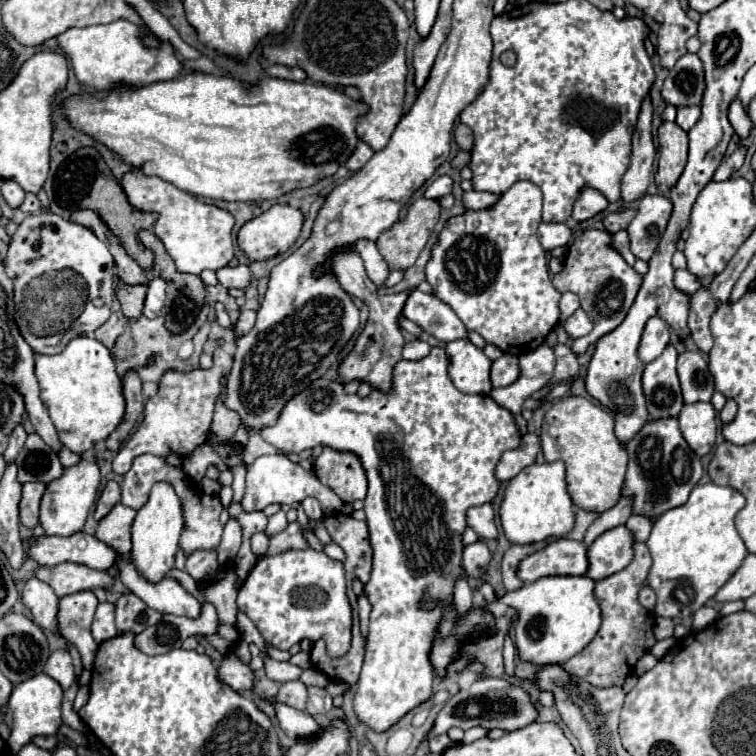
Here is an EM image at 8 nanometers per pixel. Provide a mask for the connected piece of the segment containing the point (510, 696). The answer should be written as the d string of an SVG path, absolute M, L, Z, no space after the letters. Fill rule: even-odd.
M479 679L469 689L461 689L457 695L453 695L445 707L439 711L435 719L435 727L429 731L427 739L447 733L451 727L471 729L471 727L483 727L483 729L503 729L503 731L517 731L527 727L539 717L537 705L531 701L529 693L523 691L517 685L511 685L505 679Z

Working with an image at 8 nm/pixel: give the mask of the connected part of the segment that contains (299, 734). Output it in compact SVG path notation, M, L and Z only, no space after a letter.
M271 699L279 727L285 731L285 735L289 739L307 739L307 737L315 737L315 733L319 733L319 729L323 729L309 713L293 709L285 703L279 703L277 699Z

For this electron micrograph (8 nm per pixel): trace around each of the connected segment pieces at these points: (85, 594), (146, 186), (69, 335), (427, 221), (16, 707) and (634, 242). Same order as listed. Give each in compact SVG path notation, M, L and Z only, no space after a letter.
M81 591L61 597L59 613L57 613L59 635L71 641L79 649L83 667L89 671L93 667L93 659L99 647L91 637L91 621L97 605L99 605L97 597L91 591Z
M131 169L121 179L123 191L129 197L129 203L139 211L153 211L159 215L155 223L155 235L163 241L167 253L175 261L179 273L193 273L199 275L205 269L219 271L229 265L233 259L233 215L213 207L199 203L193 195L177 189L175 185L161 181L159 177L147 177L139 169Z
M51 211L25 217L25 221L11 235L11 243L5 257L5 273L13 279L15 285L15 311L19 331L35 353L61 353L71 339L93 333L109 319L109 309L115 293L113 265L115 263L107 249L107 243L99 241L95 233L91 233L91 229L63 219Z
M425 197L417 199L413 205L409 205L405 219L399 219L395 225L391 225L387 231L383 231L379 235L379 239L376 241L377 249L383 255L383 259L387 261L389 271L405 271L417 261L417 257L423 251L435 223L439 221L439 211L441 209L439 209L437 201L425 199Z
M39 673L19 685L15 685L11 697L9 697L9 709L13 716L13 724L11 728L11 734L7 740L7 744L13 754L17 754L17 751L31 743L33 737L37 735L55 735L59 731L59 725L61 725L61 699L63 699L63 689L61 685L47 677L45 673Z
M643 195L637 215L627 227L631 253L637 259L649 261L659 245L659 239L671 217L671 201L663 195Z

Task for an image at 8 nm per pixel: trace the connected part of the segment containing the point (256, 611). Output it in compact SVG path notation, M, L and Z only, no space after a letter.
M311 547L305 551L293 549L281 555L273 555L273 557L259 557L239 589L237 607L255 623L263 639L277 649L287 651L303 639L309 639L309 641L323 639L327 645L329 657L343 657L351 647L353 611L351 611L351 603L349 603L347 589L345 589L343 563L329 559L325 553L315 551Z

